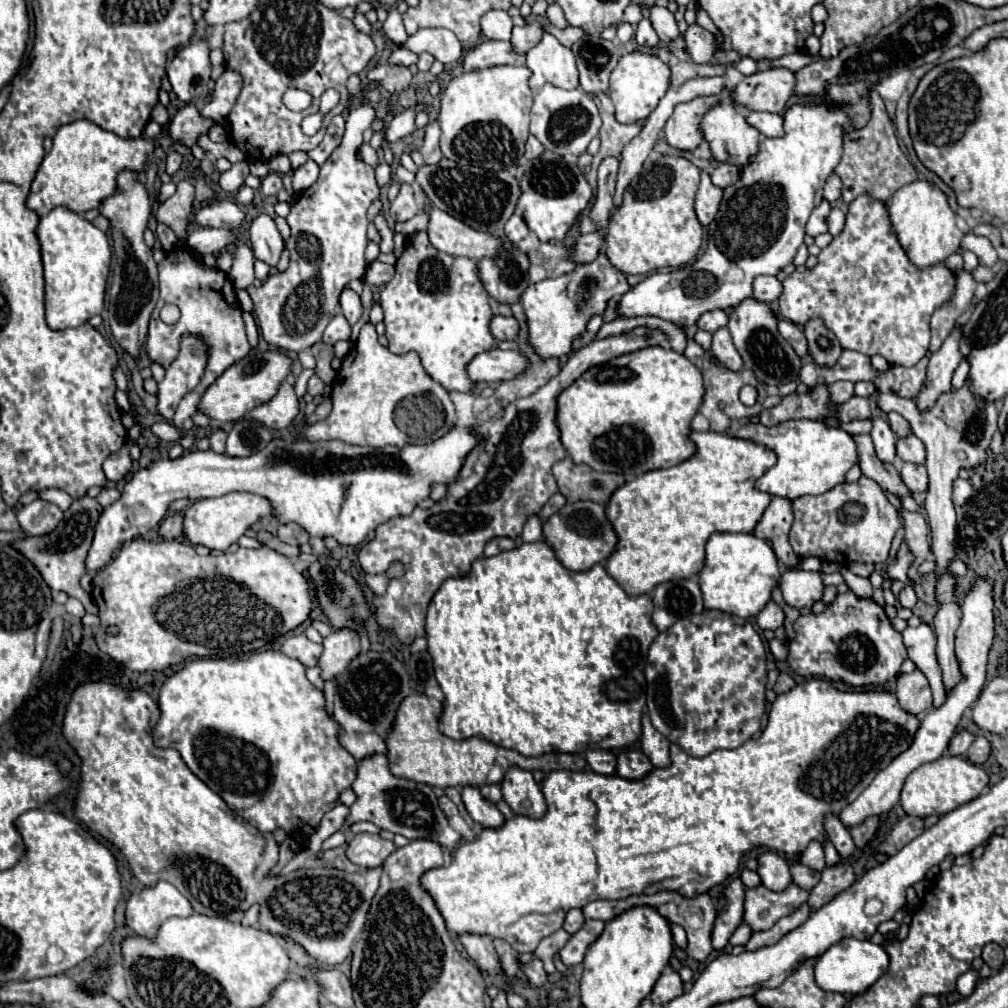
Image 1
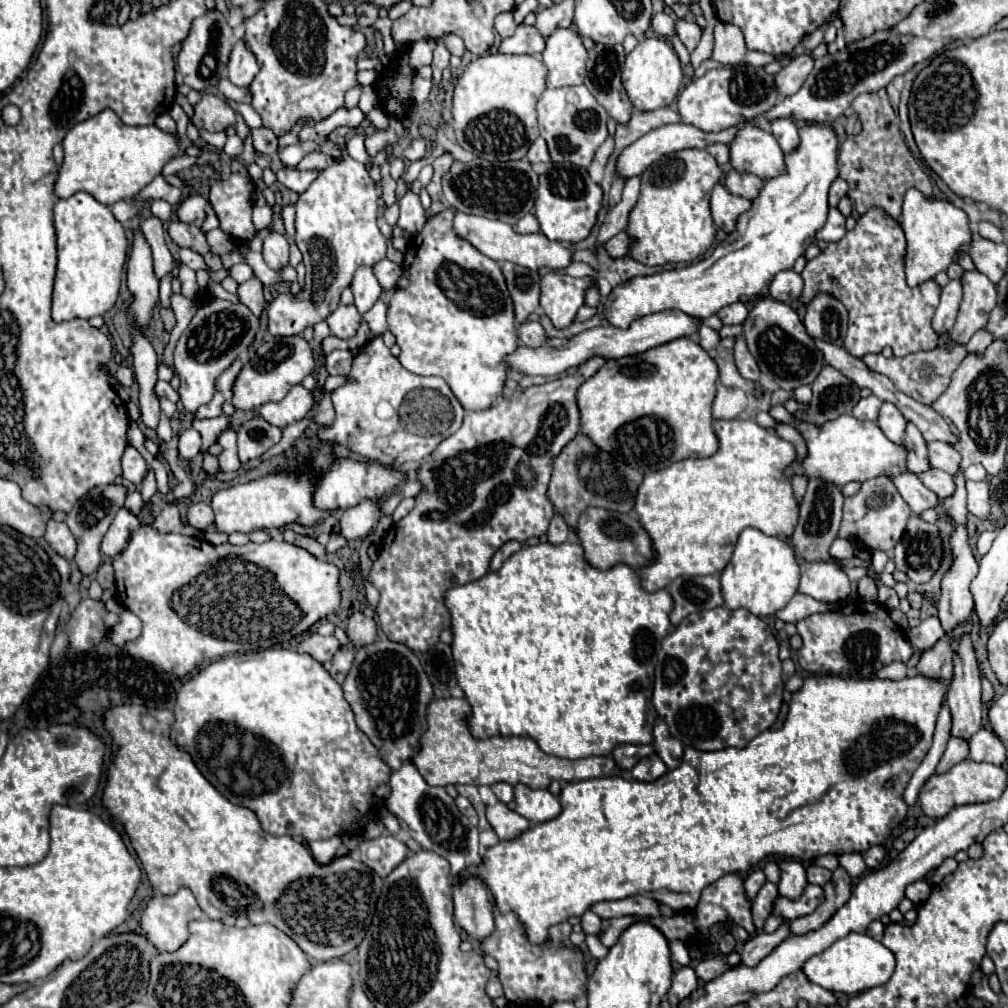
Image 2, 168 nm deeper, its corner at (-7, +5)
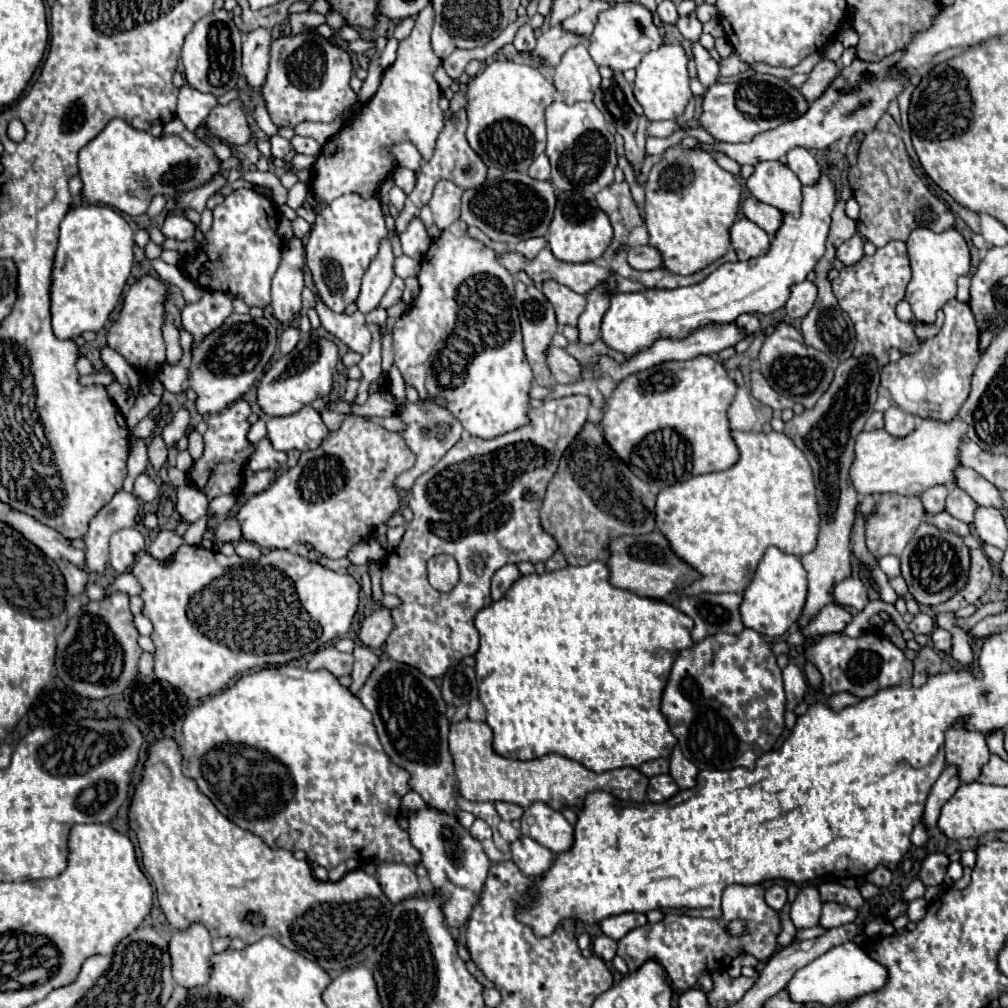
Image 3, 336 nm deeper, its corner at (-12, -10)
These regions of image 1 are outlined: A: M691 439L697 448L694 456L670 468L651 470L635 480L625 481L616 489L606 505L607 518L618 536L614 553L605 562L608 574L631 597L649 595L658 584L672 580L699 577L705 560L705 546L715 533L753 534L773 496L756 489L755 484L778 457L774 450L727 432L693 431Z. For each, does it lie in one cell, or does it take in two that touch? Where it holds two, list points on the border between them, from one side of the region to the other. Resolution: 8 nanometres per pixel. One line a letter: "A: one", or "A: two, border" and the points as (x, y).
A: one

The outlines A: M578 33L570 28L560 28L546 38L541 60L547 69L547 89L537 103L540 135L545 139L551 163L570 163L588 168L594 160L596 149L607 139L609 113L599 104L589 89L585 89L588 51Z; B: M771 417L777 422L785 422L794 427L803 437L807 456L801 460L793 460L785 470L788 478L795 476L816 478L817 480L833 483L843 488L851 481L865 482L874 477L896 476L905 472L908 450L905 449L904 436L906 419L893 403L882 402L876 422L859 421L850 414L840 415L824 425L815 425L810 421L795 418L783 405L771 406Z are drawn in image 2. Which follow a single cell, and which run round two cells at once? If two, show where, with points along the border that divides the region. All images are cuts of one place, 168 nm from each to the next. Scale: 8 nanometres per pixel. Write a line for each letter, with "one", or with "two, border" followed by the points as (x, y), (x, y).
A: two, border (580, 85), (564, 86), (549, 87)
B: two, border (876, 422), (880, 430), (890, 440), (901, 444)

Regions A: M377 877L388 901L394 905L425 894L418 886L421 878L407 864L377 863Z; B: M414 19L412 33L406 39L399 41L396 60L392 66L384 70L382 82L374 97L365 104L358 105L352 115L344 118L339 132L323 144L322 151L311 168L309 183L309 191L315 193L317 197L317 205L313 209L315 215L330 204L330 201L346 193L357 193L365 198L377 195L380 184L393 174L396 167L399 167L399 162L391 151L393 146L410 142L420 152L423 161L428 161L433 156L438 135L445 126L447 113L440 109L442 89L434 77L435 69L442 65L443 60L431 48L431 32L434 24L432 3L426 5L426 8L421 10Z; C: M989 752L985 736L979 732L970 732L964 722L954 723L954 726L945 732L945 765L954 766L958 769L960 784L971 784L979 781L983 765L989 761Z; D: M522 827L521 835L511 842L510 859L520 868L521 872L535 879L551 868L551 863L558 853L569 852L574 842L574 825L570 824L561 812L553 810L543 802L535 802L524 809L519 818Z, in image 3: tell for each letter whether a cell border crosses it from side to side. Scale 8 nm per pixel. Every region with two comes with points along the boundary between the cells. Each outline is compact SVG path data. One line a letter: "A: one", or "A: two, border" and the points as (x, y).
A: one
B: one
C: one
D: two, border (521, 835), (528, 835), (535, 839), (547, 847), (554, 855)

